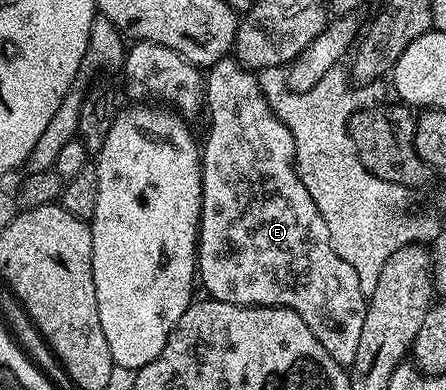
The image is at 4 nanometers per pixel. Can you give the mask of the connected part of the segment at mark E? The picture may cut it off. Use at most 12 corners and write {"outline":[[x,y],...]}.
{"outline":[[233,56],[204,75],[197,273],[336,362],[367,291]]}

